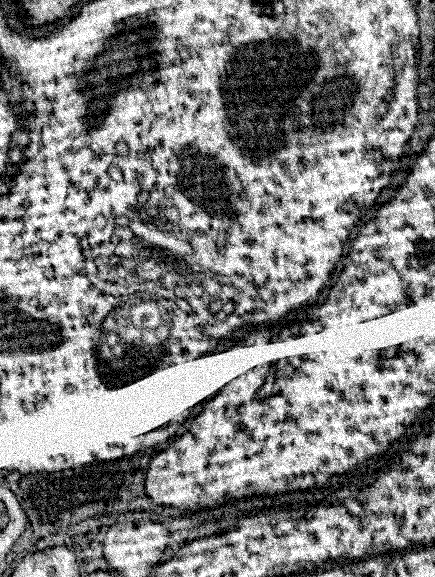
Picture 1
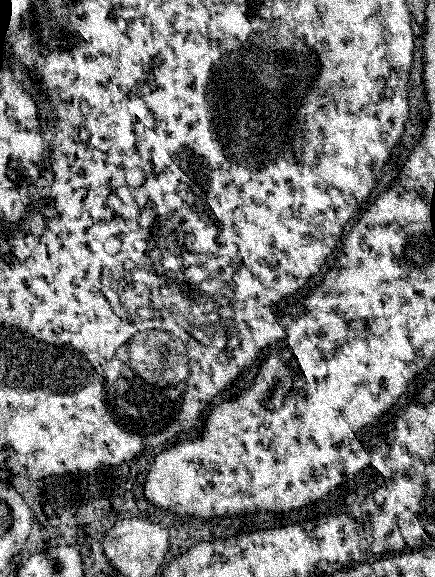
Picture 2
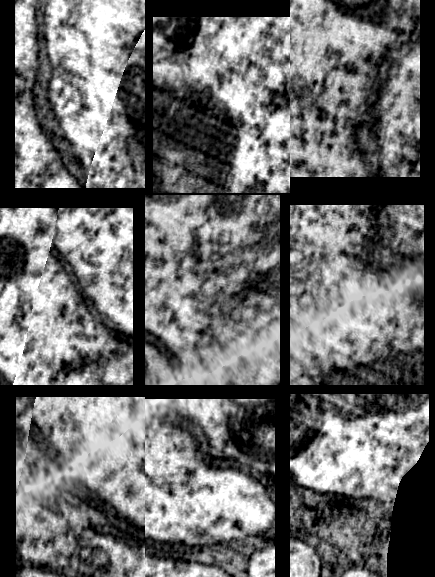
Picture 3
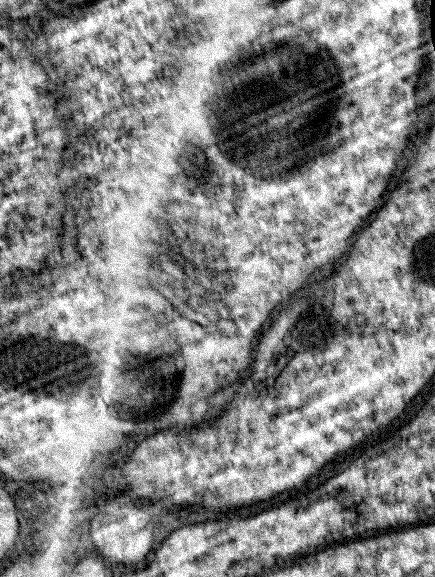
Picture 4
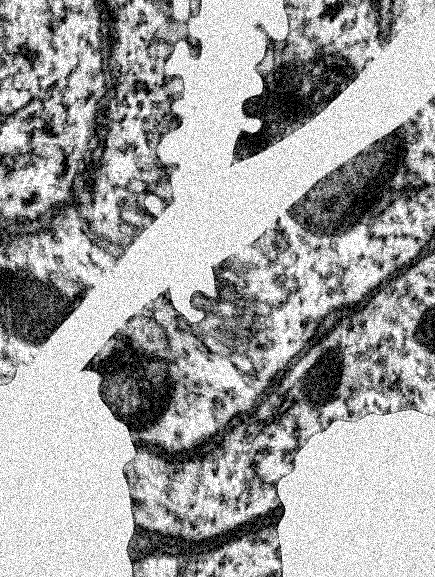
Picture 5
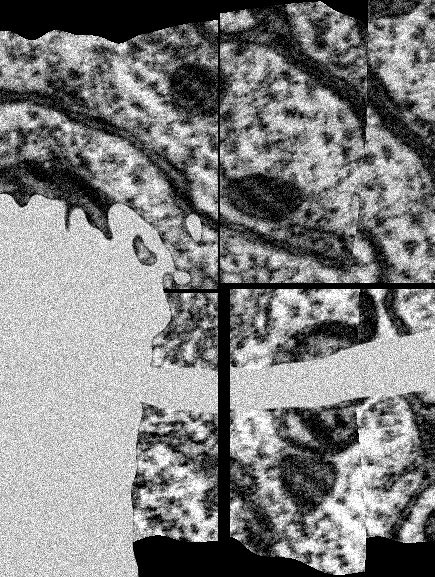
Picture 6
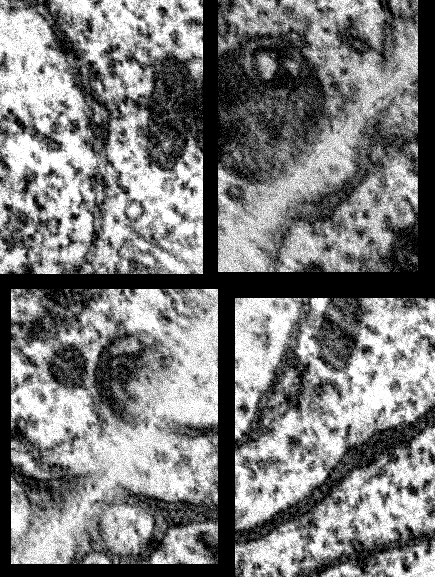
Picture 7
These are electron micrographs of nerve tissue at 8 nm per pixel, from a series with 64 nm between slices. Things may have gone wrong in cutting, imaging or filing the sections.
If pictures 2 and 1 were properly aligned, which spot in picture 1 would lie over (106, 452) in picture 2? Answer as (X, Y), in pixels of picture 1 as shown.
(101, 457)

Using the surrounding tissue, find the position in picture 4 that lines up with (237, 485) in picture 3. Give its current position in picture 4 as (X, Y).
(168, 441)

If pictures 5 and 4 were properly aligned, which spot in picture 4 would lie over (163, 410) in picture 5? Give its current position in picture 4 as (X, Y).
(176, 398)

